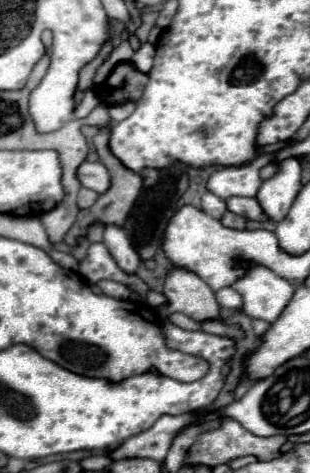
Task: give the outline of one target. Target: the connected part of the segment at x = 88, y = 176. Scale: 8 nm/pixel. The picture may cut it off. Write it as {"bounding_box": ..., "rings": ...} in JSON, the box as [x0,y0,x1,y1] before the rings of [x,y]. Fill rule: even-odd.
{"bounding_box":[77,161,109,193],"rings":[[[83,161],[77,169],[77,179],[79,179],[81,187],[93,189],[97,193],[105,193],[109,189],[109,173],[105,171],[105,167],[101,163]]]}

